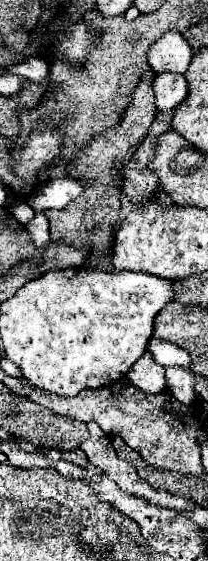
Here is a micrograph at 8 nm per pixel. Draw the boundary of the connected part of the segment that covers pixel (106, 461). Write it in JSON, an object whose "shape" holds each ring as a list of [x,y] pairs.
{"shape":[[[88,422],[88,440],[82,442],[80,450],[86,454],[88,462],[96,468],[100,468],[110,480],[114,480],[124,492],[140,496],[152,504],[160,506],[160,494],[162,490],[154,490],[152,486],[148,486],[148,482],[144,482],[138,472],[134,470],[134,466],[130,466],[130,462],[120,460],[112,448],[112,440],[108,434],[104,434],[96,422]]]}

